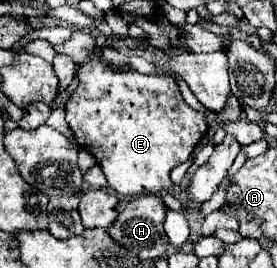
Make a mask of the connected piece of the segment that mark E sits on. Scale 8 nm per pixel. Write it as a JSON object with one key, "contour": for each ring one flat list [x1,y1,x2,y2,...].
{"contour":[[99,58,81,64,77,76,79,86,65,104,67,124,81,148,95,156,109,186,119,196,167,192,173,186,169,172,191,158,207,132,203,112,187,106,177,82,167,76,115,72]]}

